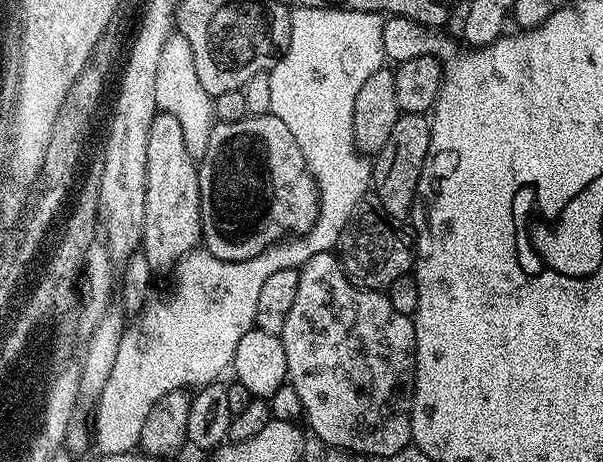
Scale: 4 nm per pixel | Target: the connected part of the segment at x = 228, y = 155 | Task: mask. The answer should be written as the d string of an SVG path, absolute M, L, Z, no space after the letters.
M256 114L247 116L239 122L218 122L215 125L211 138L208 140L208 152L197 163L198 167L198 187L200 188L200 212L202 213L202 242L204 248L213 258L219 258L225 262L243 262L258 258L274 245L275 242L283 241L287 236L301 236L309 233L318 220L320 207L320 187L314 182L314 177L310 175L310 170L306 166L304 156L284 120L280 120L275 114Z

